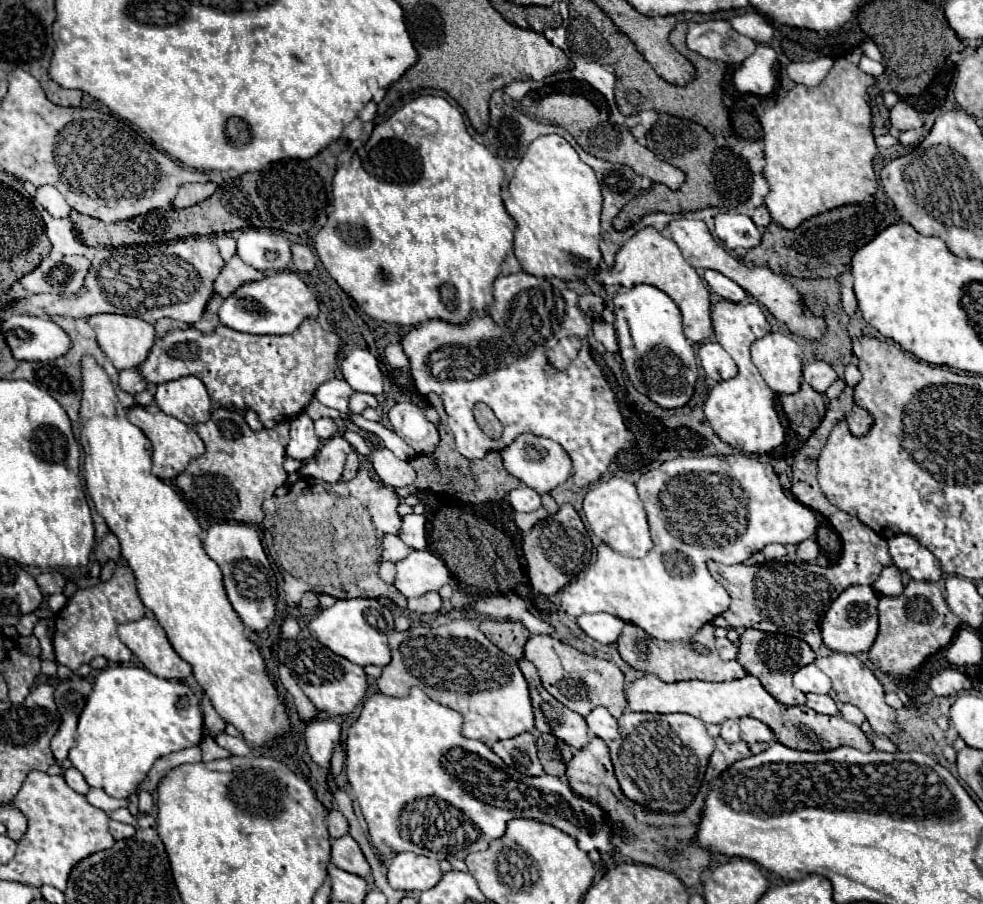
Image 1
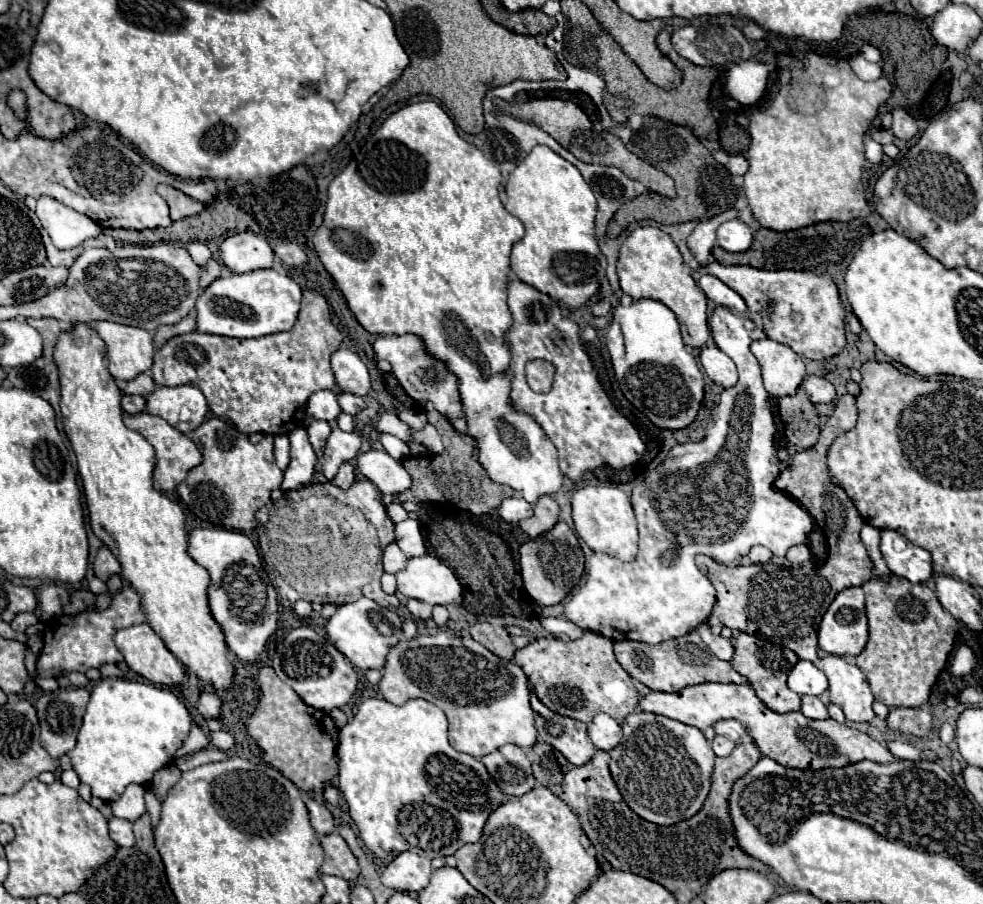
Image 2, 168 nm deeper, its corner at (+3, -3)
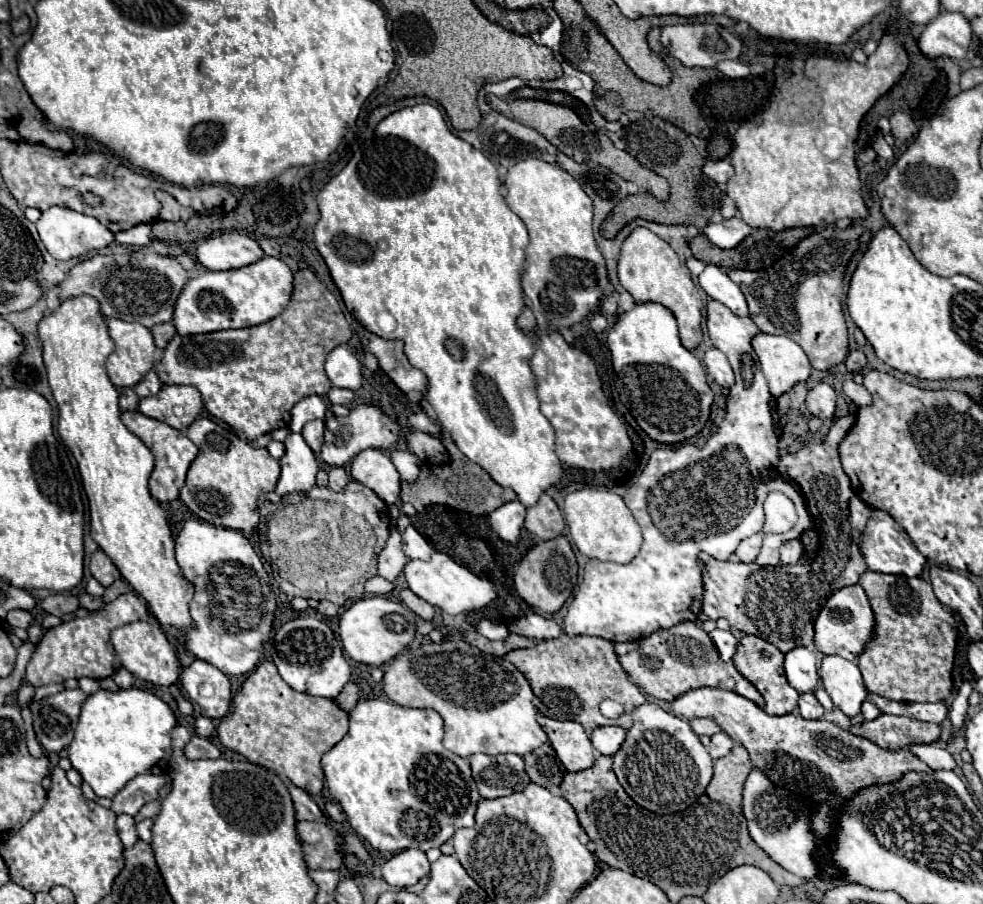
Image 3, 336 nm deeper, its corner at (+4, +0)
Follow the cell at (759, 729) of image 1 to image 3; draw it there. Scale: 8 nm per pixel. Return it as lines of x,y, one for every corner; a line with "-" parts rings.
689,719
689,725
693,729
693,733
697,735
713,735
713,733
719,733
719,725
717,723
711,723
711,719

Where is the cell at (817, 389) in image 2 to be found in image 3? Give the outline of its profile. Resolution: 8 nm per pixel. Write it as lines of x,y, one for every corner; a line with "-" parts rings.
819,383
807,393
805,405
813,417
825,421
825,419
831,419
835,415
835,409
837,409
835,401
837,401
835,389
827,383

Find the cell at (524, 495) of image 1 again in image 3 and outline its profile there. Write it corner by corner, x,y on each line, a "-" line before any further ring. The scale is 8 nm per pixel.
519,501
505,503
503,507
489,513
489,525
495,531
495,535
503,543
517,543
521,537
521,527
525,519
525,507

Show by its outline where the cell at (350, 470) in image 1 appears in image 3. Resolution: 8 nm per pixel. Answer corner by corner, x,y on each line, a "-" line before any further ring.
331,467
329,471
329,487
333,491
343,491
343,487
349,483
349,475
343,467

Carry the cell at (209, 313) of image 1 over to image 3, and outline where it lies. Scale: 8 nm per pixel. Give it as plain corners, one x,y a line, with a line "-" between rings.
159,323
159,325
155,325
155,327
151,327
151,333
153,333
153,337
155,337
155,345
159,347
159,349
165,349
165,345
173,339
173,335
175,335
175,327
173,327
173,323

